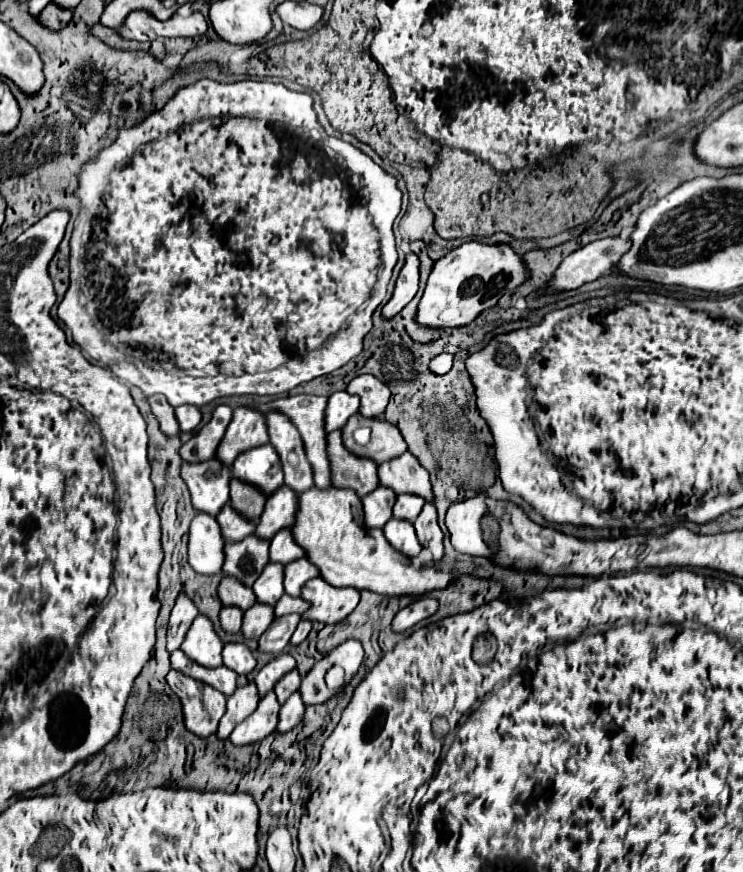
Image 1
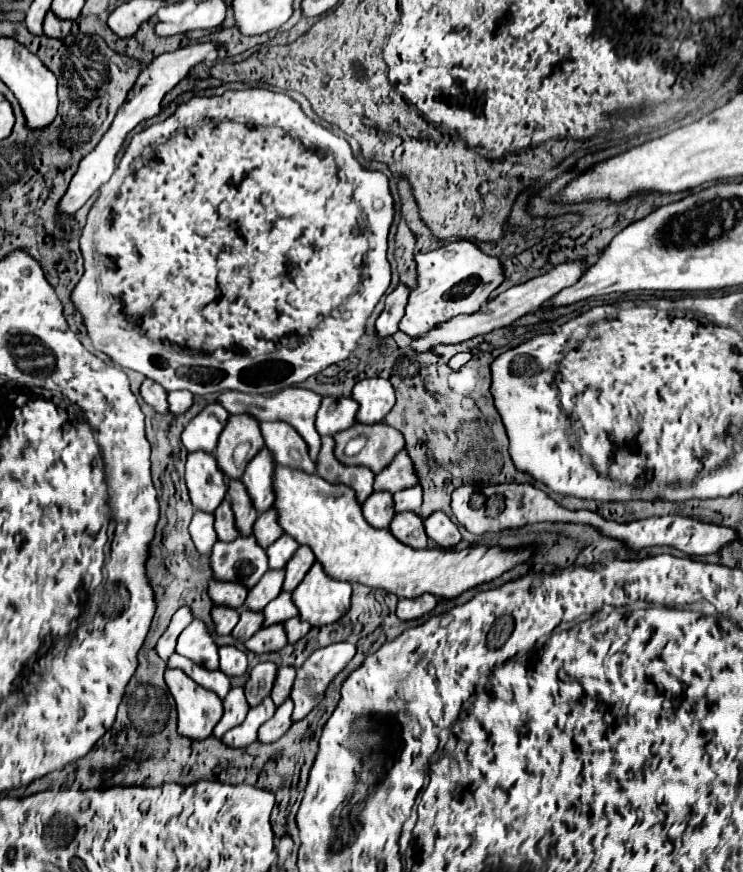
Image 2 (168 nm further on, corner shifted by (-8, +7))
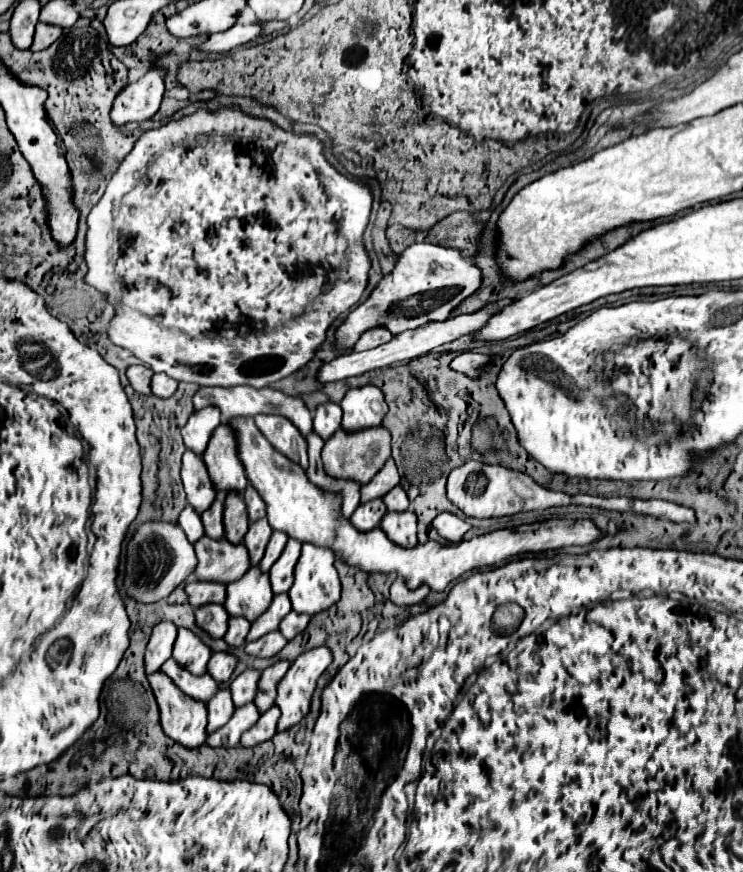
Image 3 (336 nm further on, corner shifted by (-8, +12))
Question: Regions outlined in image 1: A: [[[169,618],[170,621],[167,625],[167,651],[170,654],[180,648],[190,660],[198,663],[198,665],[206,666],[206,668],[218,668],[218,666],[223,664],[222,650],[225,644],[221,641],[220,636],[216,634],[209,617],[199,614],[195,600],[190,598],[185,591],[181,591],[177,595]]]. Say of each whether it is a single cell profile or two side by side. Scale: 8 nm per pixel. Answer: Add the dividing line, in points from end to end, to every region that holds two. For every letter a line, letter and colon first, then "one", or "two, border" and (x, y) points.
A: two, border (199, 614), (193, 619), (179, 647)

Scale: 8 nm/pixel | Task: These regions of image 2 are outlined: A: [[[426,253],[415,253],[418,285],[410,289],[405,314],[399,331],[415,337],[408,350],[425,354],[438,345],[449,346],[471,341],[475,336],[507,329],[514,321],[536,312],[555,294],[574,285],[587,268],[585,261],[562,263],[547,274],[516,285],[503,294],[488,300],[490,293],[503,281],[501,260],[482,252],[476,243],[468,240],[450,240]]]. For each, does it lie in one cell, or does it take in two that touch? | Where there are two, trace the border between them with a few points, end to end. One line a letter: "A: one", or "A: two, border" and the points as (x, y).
A: two, border (488, 301), (485, 301), (472, 313), (456, 315), (441, 321), (415, 337)

